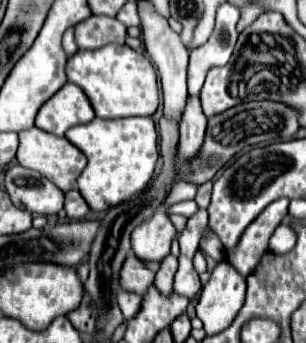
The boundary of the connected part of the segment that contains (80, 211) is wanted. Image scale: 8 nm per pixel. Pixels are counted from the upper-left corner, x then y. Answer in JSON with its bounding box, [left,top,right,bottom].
[64,190,88,220]

